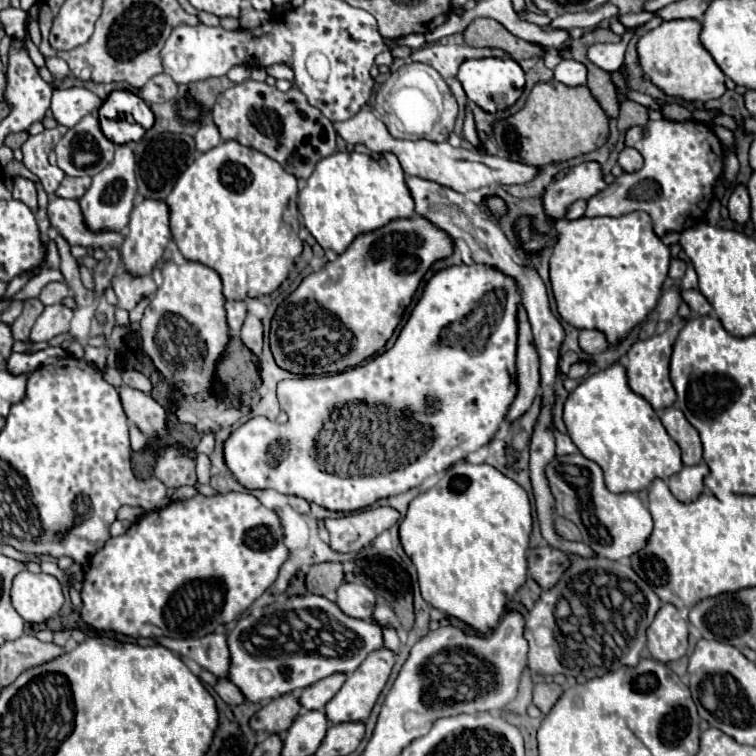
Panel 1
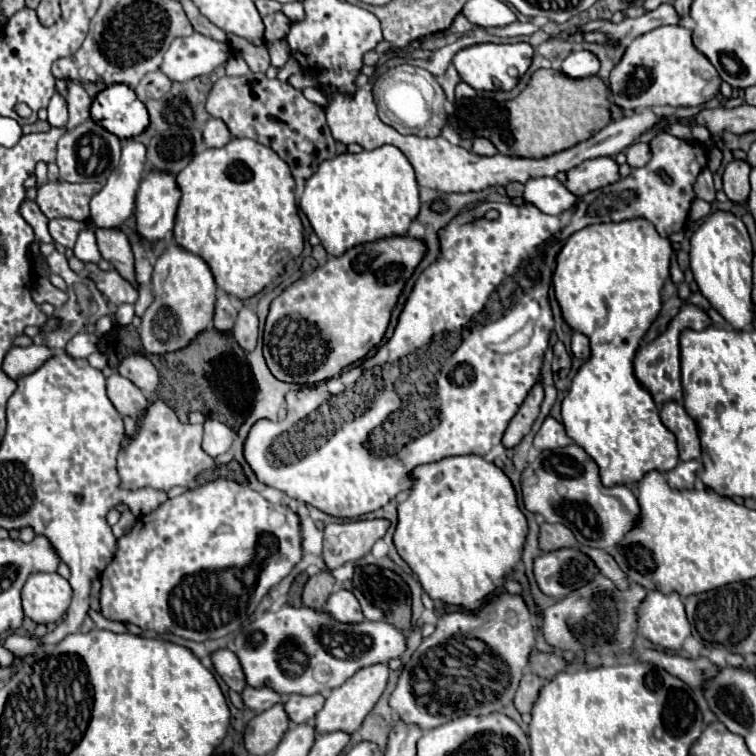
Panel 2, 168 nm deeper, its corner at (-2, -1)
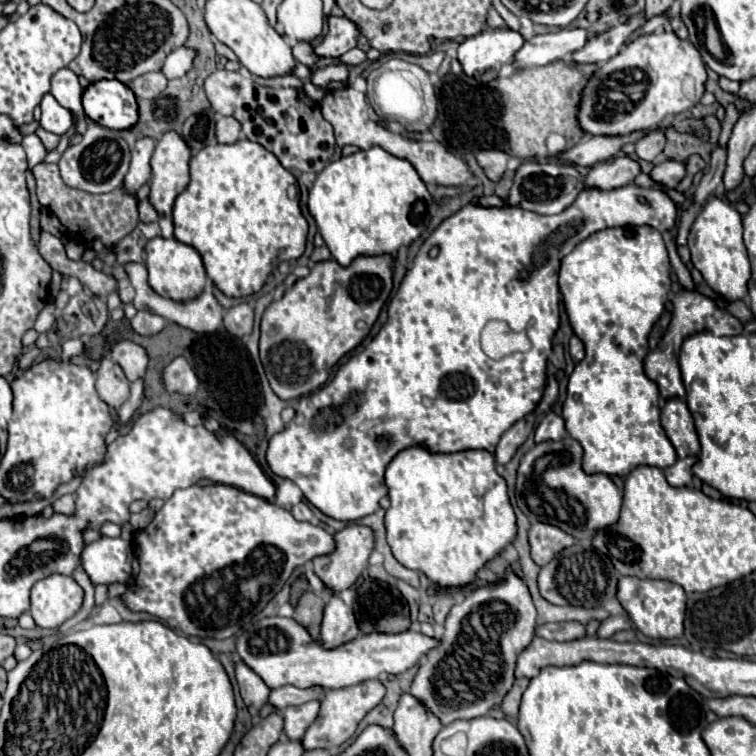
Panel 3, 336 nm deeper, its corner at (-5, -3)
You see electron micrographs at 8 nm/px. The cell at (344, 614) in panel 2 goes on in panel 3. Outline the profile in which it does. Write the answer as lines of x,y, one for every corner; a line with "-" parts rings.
332,596
324,610
326,616
322,618
320,630
320,644
324,648
338,648
338,644
346,644
346,640
354,640
358,636
354,612
338,596

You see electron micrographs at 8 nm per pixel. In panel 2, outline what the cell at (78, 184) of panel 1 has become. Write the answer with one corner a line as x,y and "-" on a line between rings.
54,162
48,163
48,181
37,192
37,204
47,218
89,218
89,200
99,190
97,182
71,184
59,180
59,170

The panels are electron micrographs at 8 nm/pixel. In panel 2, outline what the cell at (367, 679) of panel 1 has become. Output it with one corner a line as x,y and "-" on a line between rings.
387,664
367,666
363,670
357,670
343,686
331,690
323,710
315,718
315,730
317,732
337,732
337,730
341,730
341,732
349,732
349,734
359,730
365,716
373,710
379,696
383,694
383,690
387,686
387,678
389,678

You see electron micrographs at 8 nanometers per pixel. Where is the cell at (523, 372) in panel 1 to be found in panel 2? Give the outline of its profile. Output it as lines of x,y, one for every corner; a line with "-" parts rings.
541,380
531,388
531,392
527,394
525,402
521,404
519,412
511,418
505,434
503,434
503,444
505,448
513,448
521,442
521,438
531,430
535,418
539,416
539,406
543,402
543,386

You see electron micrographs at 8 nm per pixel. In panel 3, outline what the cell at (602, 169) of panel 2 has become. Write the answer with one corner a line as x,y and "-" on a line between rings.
628,156
610,158
606,162
598,162
596,166
592,166
588,176
584,176
584,184
588,188
614,190
614,188
632,184
638,174
640,174
640,164
636,160

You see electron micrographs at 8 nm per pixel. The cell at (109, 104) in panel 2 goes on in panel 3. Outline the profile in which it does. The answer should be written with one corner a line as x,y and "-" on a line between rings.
98,80
82,94
82,106
96,124
114,130
132,128
138,122
134,92
118,80

